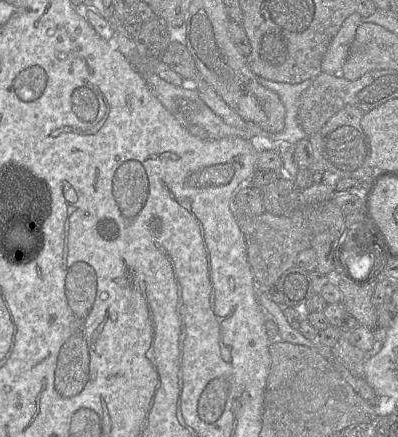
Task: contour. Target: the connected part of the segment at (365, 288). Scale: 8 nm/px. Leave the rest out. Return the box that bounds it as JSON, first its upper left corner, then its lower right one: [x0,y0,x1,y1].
[335,280,377,328]

